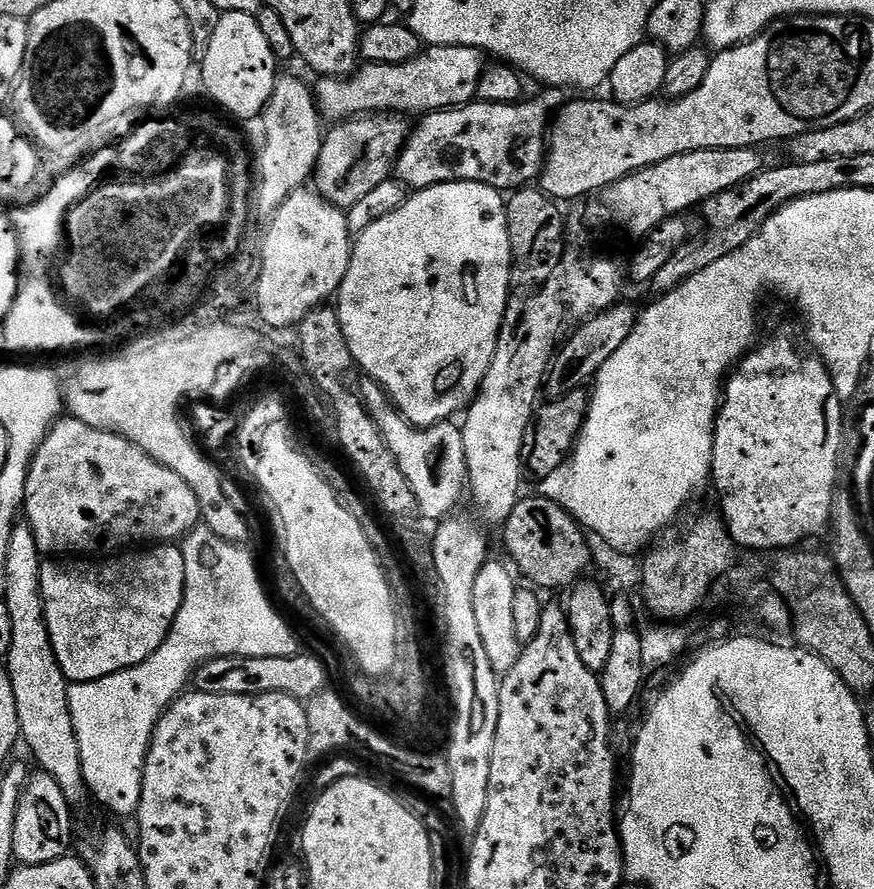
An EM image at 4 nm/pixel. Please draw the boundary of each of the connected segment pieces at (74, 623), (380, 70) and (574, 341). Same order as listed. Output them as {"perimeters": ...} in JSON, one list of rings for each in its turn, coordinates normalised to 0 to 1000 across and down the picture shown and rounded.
{"perimeters":[[[[193,610],[169,614],[164,619],[151,619],[145,623],[137,623],[132,628],[120,630],[124,630],[120,634],[109,634],[109,629],[105,628],[55,628],[46,636],[46,667],[50,674],[50,690],[53,691],[53,700],[62,727],[62,736],[66,740],[66,749],[71,749],[71,758],[84,769],[116,765],[126,758],[135,758],[140,754],[167,745],[167,740],[172,740],[172,736],[176,736],[181,731],[181,727],[185,727],[185,722],[190,722],[190,718],[197,708],[197,699],[201,696],[204,686],[211,676],[213,632],[211,631],[209,615]]],[[[501,49],[498,52],[486,53],[481,57],[473,67],[466,67],[459,72],[422,72],[418,71],[415,74],[408,75],[407,80],[397,88],[387,85],[372,85],[365,92],[366,96],[360,96],[359,102],[362,105],[363,114],[366,118],[366,125],[376,136],[392,137],[422,128],[461,128],[463,132],[473,133],[471,130],[479,132],[482,128],[491,126],[509,126],[513,121],[530,121],[532,117],[541,116],[546,111],[545,102],[549,96],[549,89],[553,88],[556,80],[555,60],[550,58],[548,54],[539,54],[538,52],[519,52],[518,49]]],[[[707,340],[693,350],[674,357],[660,368],[662,370],[656,378],[653,375],[642,386],[622,429],[621,440],[627,450],[648,448],[648,443],[668,436],[672,427],[673,431],[681,429],[684,416],[689,416],[689,412],[693,412],[697,403],[703,403],[707,389],[712,389],[712,385],[716,385],[716,380],[721,380],[724,367],[730,359],[730,349],[723,343],[714,341]]]]}

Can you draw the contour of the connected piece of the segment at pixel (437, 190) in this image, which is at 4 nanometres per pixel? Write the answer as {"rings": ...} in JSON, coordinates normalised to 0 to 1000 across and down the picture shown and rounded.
{"rings":[[[525,202],[524,205],[515,205],[514,207],[498,207],[491,211],[482,211],[473,215],[470,219],[463,224],[462,229],[455,236],[451,236],[446,241],[442,241],[442,245],[432,245],[432,250],[428,250],[416,261],[411,262],[406,267],[403,277],[403,294],[400,299],[396,304],[396,313],[389,319],[387,325],[387,339],[389,343],[383,343],[382,350],[389,358],[389,366],[391,367],[391,373],[396,380],[396,389],[400,389],[400,398],[403,399],[406,413],[413,414],[418,420],[415,421],[420,426],[430,429],[431,432],[438,436],[444,449],[449,451],[449,458],[453,460],[458,467],[465,469],[473,479],[476,481],[491,481],[498,477],[506,477],[518,471],[517,467],[530,465],[539,454],[541,448],[549,441],[551,430],[556,425],[556,416],[561,416],[561,407],[565,403],[565,394],[570,389],[570,376],[574,371],[574,358],[579,353],[581,348],[581,339],[584,336],[584,330],[587,327],[588,321],[586,318],[586,278],[584,277],[584,263],[581,262],[581,236],[579,233],[578,222],[574,219],[573,213],[562,211],[555,207],[548,207],[547,205],[533,205],[532,202]]]}

